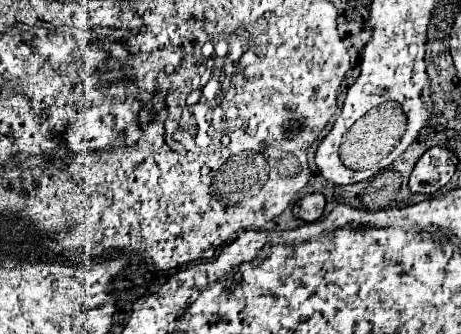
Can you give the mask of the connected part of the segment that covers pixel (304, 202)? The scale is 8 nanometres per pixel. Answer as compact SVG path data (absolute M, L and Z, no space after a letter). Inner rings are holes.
M309 194L295 202L293 214L305 222L315 222L325 208L325 196L323 194Z

